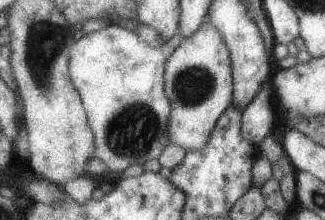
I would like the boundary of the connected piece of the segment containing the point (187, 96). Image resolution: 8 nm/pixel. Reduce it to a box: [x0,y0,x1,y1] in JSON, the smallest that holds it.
[164,18,233,152]

